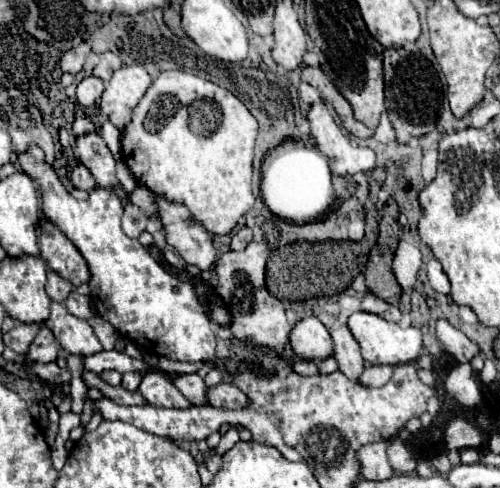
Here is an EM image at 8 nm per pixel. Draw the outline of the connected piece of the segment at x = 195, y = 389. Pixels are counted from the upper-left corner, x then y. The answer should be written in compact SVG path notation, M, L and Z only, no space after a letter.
M196 373L176 377L176 379L174 379L174 385L182 391L182 395L184 395L190 403L194 403L194 405L208 405L206 385L204 385L202 377L198 377Z

